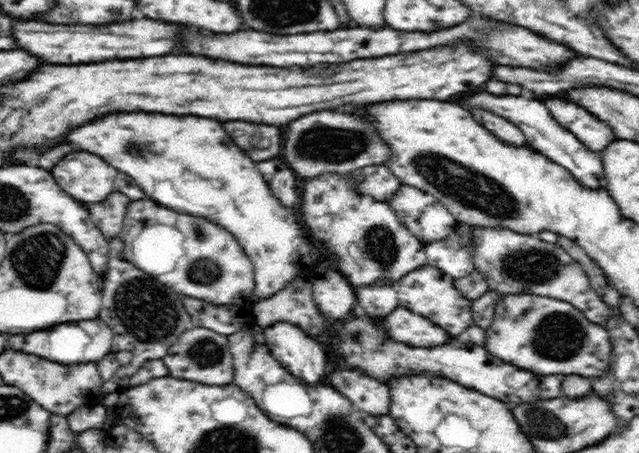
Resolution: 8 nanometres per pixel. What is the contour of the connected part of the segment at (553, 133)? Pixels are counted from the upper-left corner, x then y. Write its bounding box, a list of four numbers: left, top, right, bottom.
[467,93,607,188]

